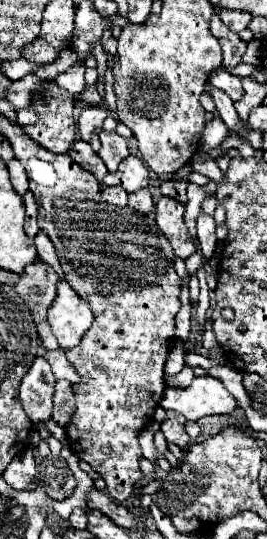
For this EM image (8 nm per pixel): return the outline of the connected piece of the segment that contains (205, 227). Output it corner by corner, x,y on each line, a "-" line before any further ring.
200,215
196,221
196,229
198,229
198,241
200,241
200,251
206,259
212,259
218,239
216,239
216,223
210,215

